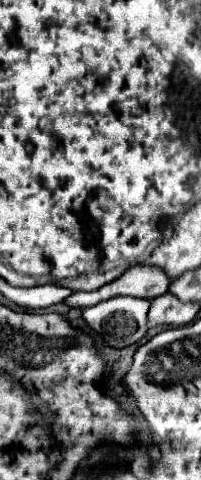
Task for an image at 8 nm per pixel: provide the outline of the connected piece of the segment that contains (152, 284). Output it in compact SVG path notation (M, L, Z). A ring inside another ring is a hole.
M137 265L137 267L127 269L119 279L115 279L95 291L71 293L63 303L69 307L87 309L87 307L93 307L111 297L119 297L119 295L129 295L129 297L139 297L139 299L155 299L155 297L167 293L167 285L169 285L169 277L165 273L161 273L161 269Z

